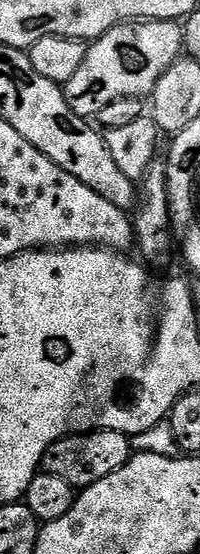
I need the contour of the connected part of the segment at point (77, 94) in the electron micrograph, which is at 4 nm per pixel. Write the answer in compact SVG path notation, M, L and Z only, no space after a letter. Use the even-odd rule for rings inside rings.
M134 21L116 25L88 45L82 67L63 86L66 103L80 117L92 119L106 103L123 97L147 98L181 53L182 29L177 22Z

